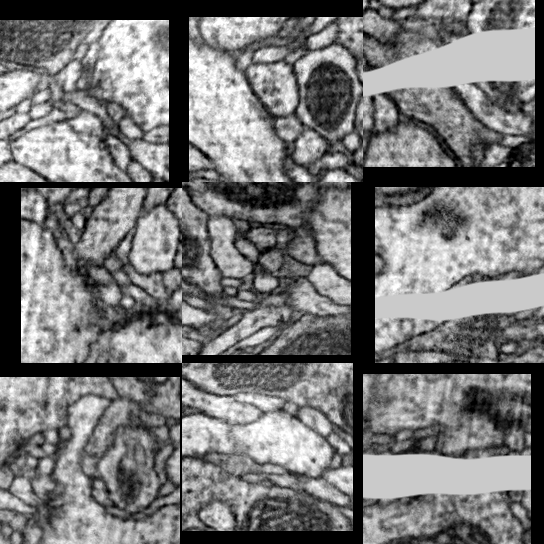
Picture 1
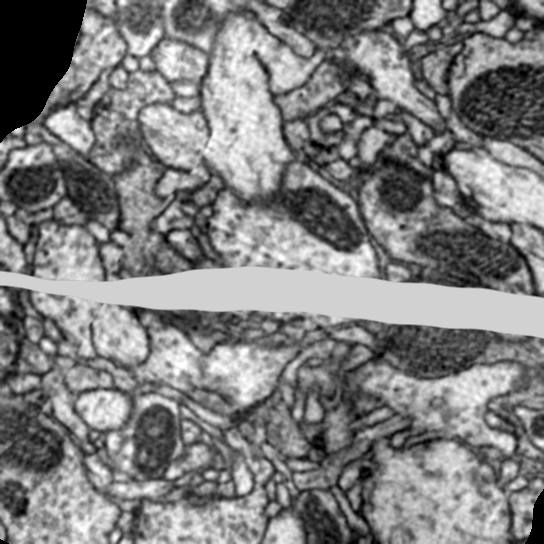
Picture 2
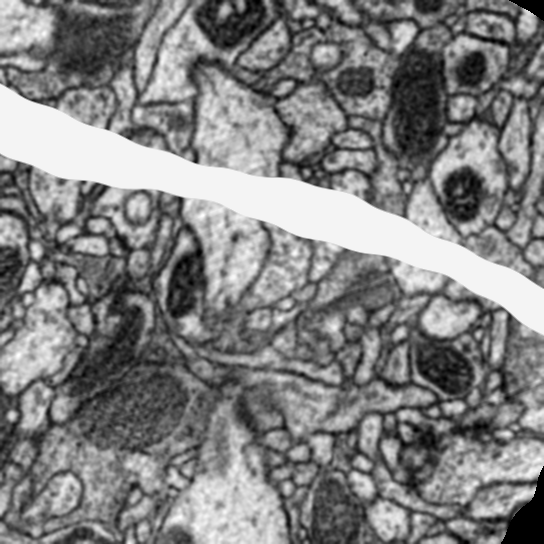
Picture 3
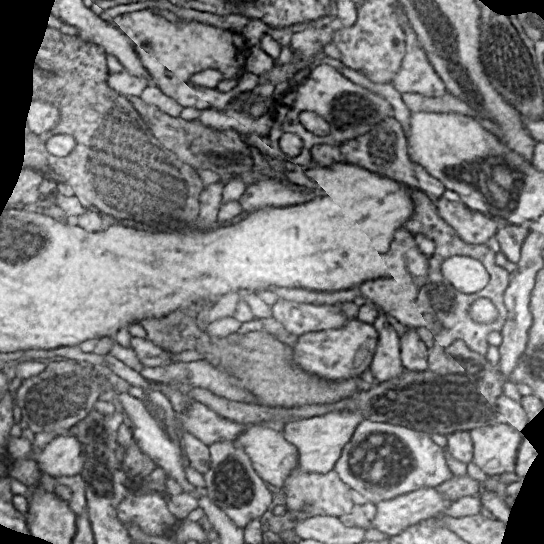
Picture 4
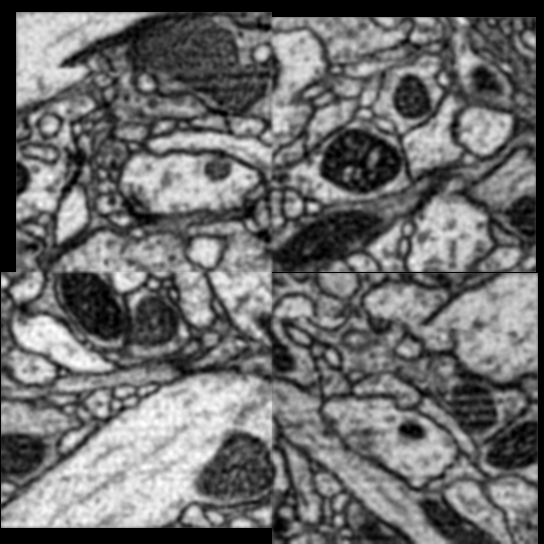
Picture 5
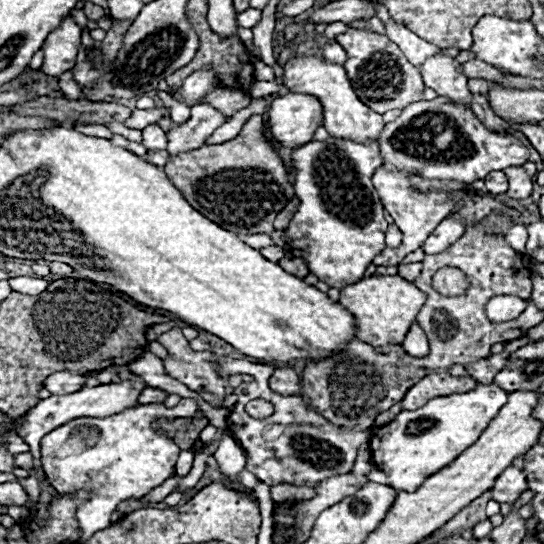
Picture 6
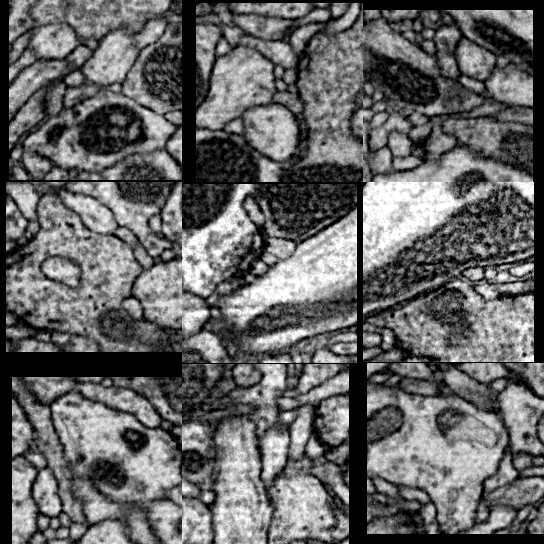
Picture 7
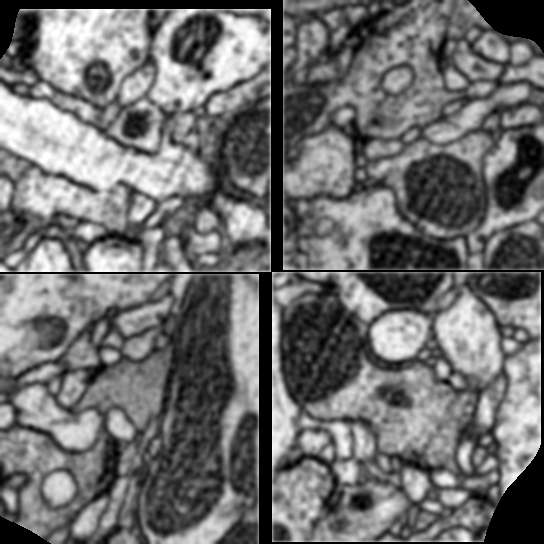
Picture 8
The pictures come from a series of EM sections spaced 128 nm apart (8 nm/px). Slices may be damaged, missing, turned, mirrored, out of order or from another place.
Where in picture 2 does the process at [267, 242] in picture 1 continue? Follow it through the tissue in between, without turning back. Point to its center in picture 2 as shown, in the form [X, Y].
[341, 170]

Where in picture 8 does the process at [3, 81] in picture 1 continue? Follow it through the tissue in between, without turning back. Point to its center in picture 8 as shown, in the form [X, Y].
[394, 336]

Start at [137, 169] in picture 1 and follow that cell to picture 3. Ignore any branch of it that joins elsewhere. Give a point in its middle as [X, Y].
[503, 101]

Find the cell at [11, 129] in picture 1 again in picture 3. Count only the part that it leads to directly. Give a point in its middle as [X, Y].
[490, 250]

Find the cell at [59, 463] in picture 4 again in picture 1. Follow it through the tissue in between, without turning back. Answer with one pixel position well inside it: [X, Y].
[153, 249]

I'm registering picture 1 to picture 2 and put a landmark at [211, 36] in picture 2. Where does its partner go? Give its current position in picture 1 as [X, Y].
[259, 121]

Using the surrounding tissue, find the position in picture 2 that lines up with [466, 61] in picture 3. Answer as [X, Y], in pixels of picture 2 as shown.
[24, 182]

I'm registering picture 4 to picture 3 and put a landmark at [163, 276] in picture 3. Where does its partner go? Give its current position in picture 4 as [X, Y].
[282, 182]

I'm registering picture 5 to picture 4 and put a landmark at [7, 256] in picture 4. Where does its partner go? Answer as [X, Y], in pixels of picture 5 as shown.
[250, 444]

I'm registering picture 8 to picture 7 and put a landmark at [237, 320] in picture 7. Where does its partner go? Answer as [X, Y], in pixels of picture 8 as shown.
[258, 226]

